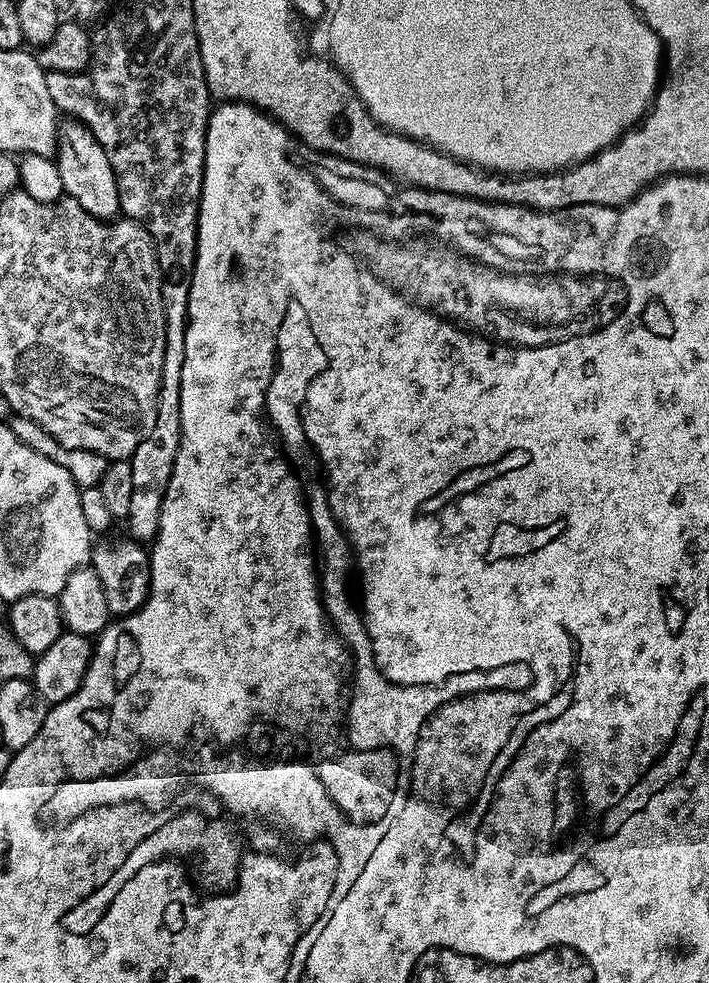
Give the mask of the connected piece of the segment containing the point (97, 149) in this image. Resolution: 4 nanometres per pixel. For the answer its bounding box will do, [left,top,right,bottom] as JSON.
[54,118,121,221]

